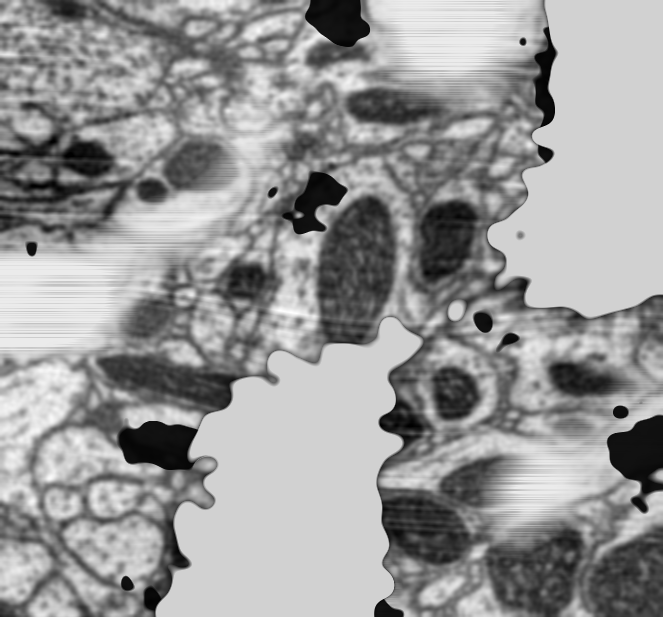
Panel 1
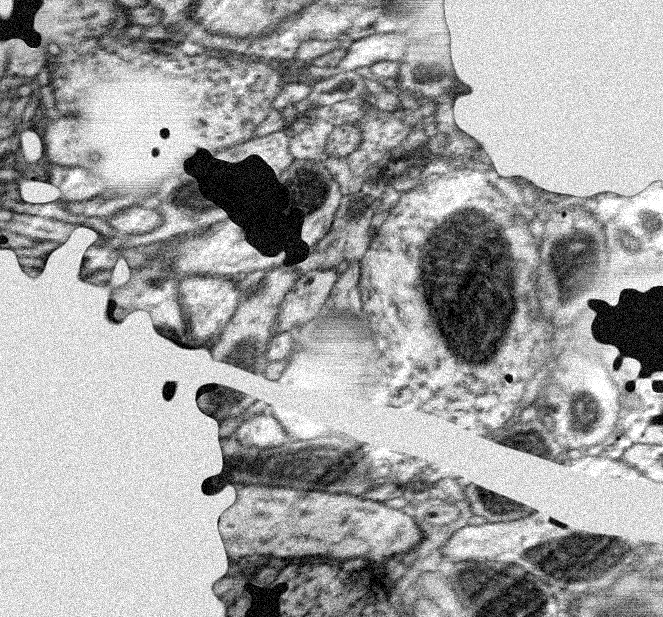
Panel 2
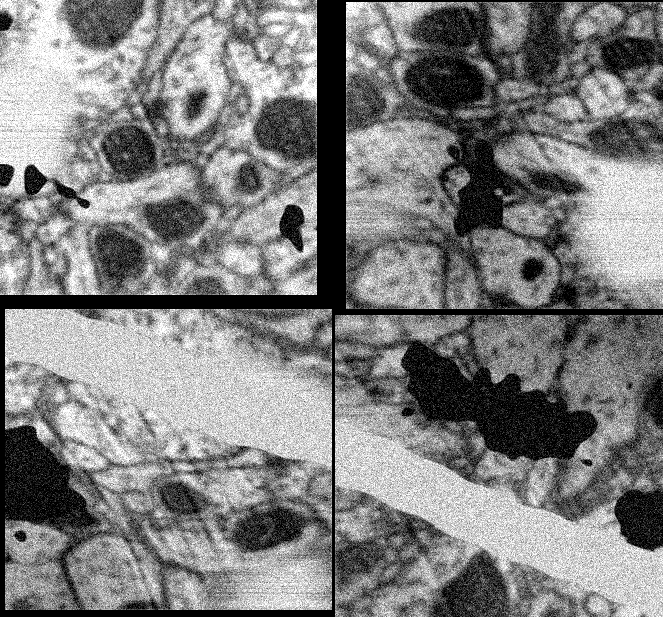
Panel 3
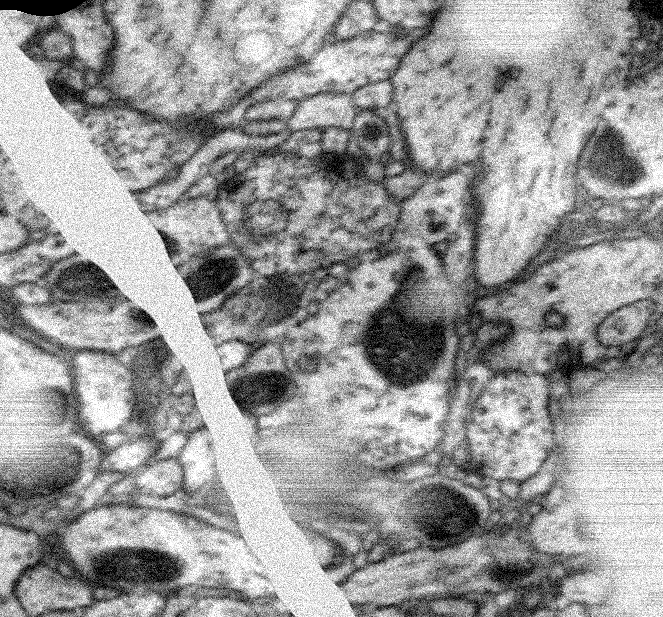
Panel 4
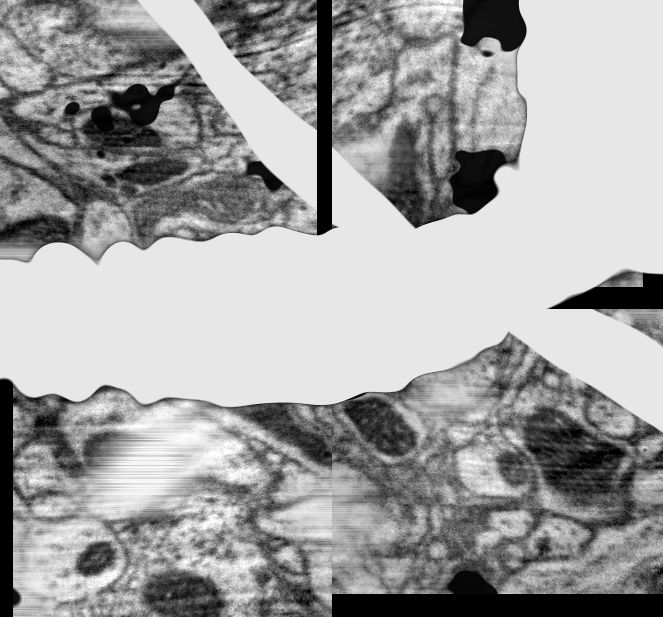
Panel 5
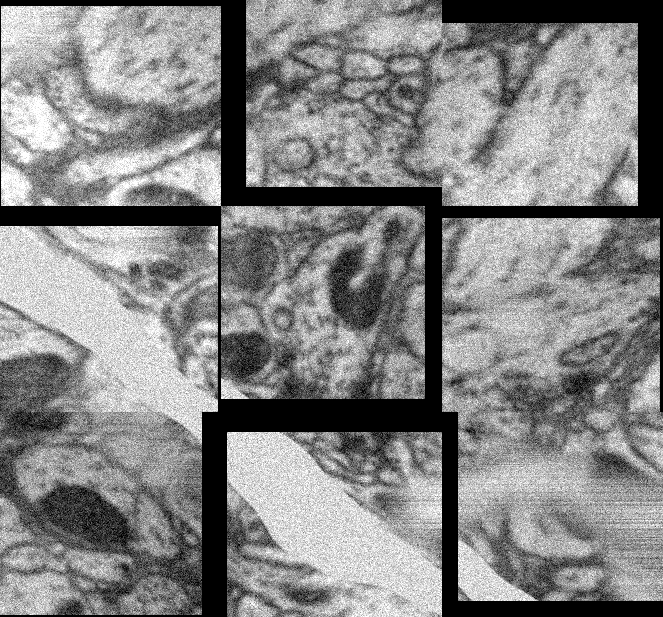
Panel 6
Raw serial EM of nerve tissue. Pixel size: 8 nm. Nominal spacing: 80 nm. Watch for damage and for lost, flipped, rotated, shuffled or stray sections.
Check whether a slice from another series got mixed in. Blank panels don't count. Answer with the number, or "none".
none

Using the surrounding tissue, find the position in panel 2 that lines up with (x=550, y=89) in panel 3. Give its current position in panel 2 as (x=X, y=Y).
(x=238, y=411)

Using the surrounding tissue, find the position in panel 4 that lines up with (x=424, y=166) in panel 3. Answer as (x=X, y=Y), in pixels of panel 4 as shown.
(x=5, y=577)

